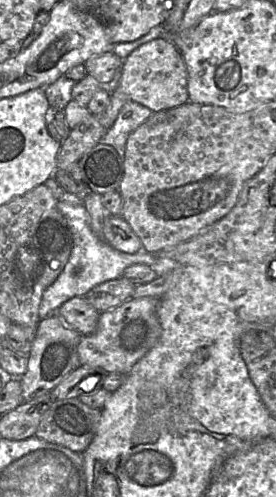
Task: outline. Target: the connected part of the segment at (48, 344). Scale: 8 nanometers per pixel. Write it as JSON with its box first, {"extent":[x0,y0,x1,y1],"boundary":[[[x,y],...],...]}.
{"extent":[20,313,82,402],"boundary":[[[57,313],[40,320],[36,336],[28,355],[28,367],[20,378],[24,402],[51,392],[59,383],[79,366],[78,345],[82,335],[67,327]]]}

